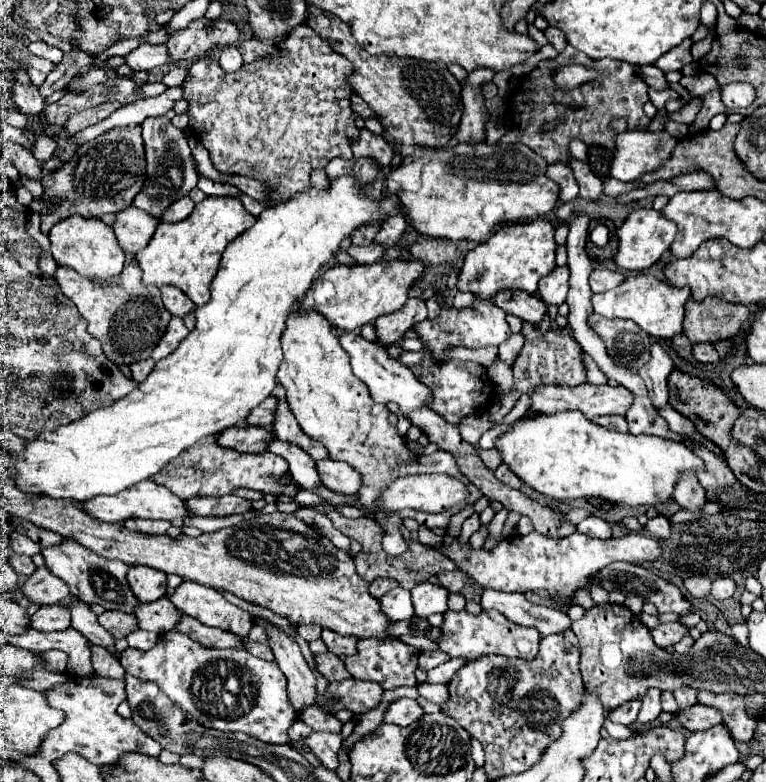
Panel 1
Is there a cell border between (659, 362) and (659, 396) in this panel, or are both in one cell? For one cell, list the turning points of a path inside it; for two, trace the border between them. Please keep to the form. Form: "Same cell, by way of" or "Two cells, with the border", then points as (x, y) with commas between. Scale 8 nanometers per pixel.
Same cell, by way of (656, 379)

